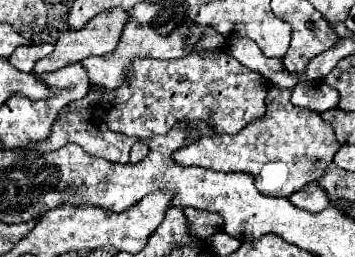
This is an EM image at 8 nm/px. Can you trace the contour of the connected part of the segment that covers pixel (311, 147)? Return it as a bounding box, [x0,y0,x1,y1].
[172,88,338,196]

